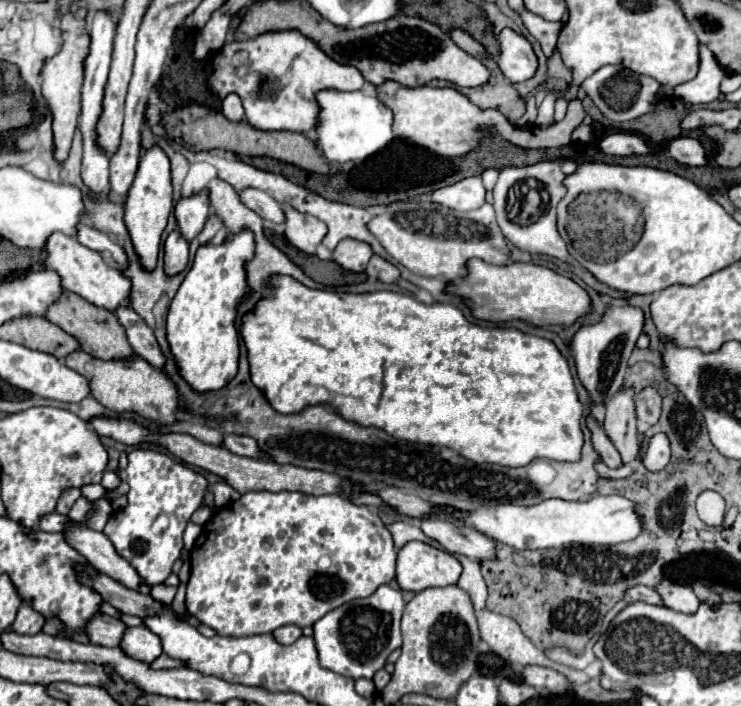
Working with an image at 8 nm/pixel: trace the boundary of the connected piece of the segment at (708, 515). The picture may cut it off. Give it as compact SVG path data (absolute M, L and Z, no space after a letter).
M702 492L702 496L698 496L696 500L696 508L698 508L698 516L706 526L720 526L725 516L725 501L716 492Z

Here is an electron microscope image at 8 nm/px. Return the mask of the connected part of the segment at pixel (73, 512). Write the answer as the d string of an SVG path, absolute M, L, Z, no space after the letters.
M80 496L80 498L72 504L72 508L70 508L70 512L68 512L68 518L76 520L76 522L86 522L86 514L90 512L90 508L92 508L92 504L90 504L84 496Z

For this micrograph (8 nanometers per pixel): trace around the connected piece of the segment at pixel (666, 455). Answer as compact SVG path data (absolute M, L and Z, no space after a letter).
M654 434L648 442L646 454L644 454L644 466L650 472L660 472L662 468L666 468L666 464L670 462L670 442L666 434Z

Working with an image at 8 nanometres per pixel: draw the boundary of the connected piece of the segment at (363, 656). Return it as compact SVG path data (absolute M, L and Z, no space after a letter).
M382 584L372 596L350 600L326 616L322 616L314 626L314 642L318 650L318 660L326 670L338 672L350 678L372 678L376 670L384 668L388 654L402 646L400 618L404 612L404 600L400 590Z

